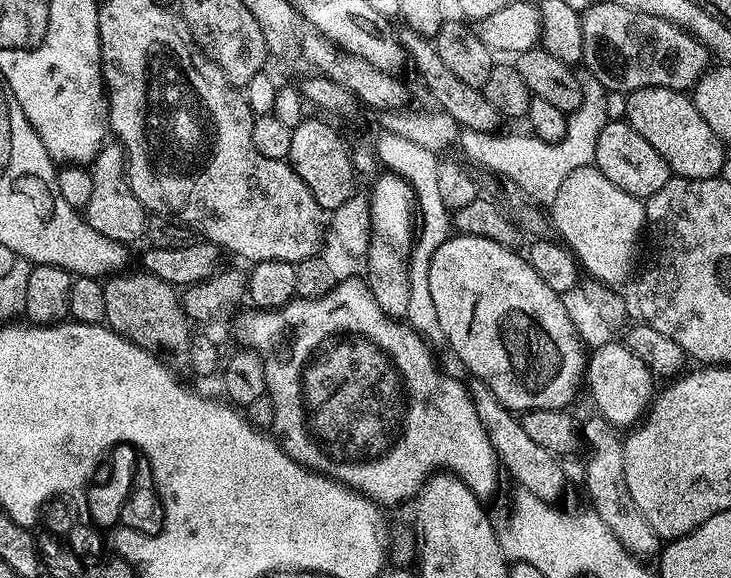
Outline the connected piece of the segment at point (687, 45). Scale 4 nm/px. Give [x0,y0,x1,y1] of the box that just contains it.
[580,2,710,94]

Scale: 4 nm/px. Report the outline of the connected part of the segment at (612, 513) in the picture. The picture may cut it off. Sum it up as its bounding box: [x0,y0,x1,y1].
[582,414,660,556]

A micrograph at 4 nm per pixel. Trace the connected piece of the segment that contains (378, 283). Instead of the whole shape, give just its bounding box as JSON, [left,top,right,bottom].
[366,174,414,322]

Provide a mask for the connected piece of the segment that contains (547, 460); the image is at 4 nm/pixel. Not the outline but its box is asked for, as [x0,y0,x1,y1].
[466,377,566,501]

